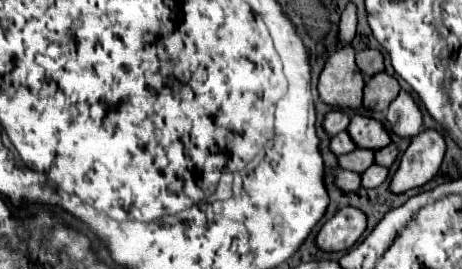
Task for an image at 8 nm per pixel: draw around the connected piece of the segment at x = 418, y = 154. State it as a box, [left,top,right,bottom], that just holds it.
[390,129,446,193]

